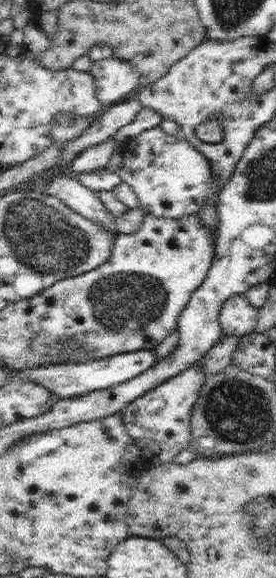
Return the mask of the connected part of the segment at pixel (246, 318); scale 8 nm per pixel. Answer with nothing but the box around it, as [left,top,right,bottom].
[221,294,260,336]

